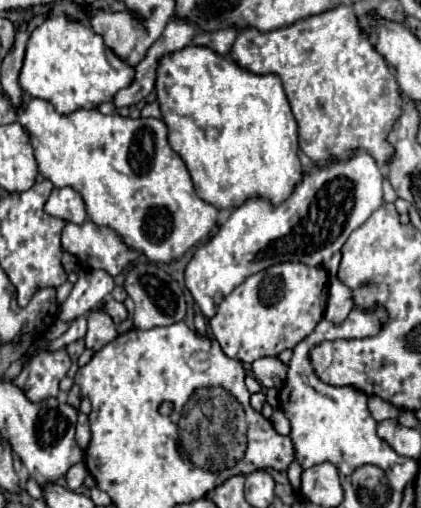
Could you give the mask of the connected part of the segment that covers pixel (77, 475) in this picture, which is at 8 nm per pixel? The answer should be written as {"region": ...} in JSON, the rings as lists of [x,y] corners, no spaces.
{"region":[[[84,464],[72,466],[72,468],[68,470],[68,474],[66,474],[66,484],[68,484],[68,488],[70,488],[70,490],[76,490],[76,488],[84,482],[86,476],[88,476],[88,470],[86,470]]]}

